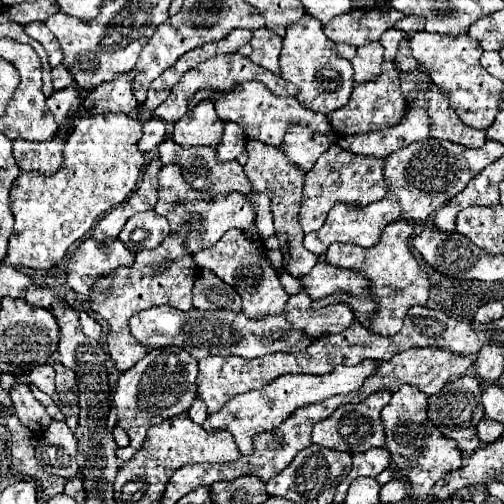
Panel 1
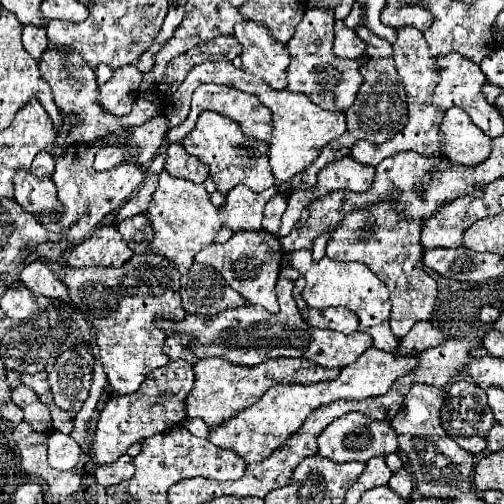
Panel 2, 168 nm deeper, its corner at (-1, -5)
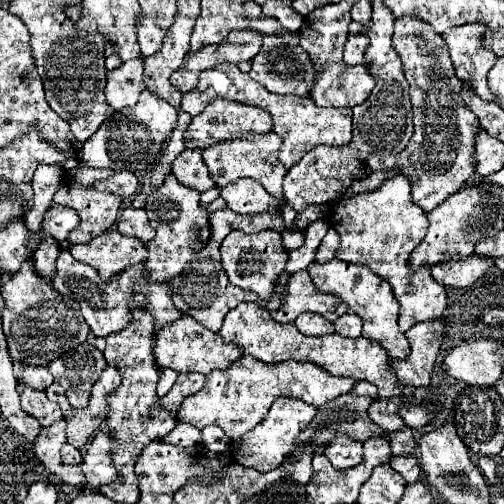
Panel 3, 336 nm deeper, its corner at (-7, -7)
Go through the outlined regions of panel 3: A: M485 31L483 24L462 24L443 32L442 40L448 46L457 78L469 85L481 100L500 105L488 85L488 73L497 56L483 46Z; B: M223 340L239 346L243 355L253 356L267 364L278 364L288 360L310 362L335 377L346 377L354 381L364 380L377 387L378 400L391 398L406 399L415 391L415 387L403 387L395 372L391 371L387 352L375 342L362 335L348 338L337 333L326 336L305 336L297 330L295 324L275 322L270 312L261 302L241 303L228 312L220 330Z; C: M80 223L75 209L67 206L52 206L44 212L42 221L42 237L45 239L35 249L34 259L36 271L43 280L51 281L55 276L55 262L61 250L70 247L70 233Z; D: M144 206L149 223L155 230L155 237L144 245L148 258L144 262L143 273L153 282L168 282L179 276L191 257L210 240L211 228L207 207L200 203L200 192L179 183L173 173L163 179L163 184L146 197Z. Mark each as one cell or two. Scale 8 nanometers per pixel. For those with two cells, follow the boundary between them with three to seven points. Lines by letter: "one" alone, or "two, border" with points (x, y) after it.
A: one
B: one
C: two, border (41, 232), (45, 231), (61, 249)
D: one

